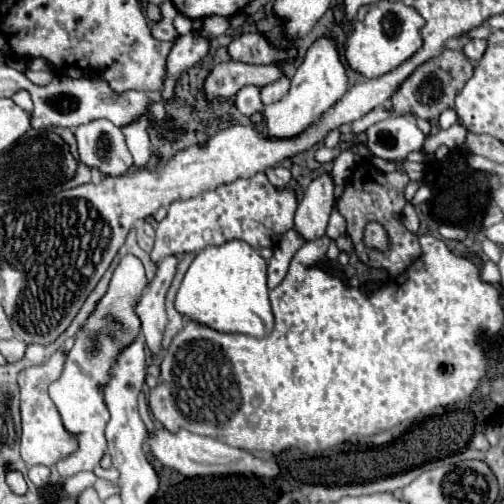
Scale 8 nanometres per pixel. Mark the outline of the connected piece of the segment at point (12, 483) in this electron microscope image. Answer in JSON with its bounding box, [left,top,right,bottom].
[6,472,26,494]

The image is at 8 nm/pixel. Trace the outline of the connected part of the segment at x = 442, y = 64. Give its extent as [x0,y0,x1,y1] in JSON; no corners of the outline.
[390,50,474,122]

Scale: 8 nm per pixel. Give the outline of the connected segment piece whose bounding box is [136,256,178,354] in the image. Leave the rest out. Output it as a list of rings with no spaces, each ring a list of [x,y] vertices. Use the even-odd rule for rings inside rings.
[[[168,256],[160,262],[154,280],[148,284],[146,292],[140,298],[140,304],[136,308],[140,322],[142,322],[142,334],[146,338],[148,348],[152,350],[152,354],[160,352],[162,332],[164,332],[164,326],[168,320],[166,310],[164,310],[164,298],[166,298],[166,292],[172,284],[176,266],[178,266],[176,256]]]

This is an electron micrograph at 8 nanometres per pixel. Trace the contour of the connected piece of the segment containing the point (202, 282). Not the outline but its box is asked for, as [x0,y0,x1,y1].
[176,240,274,338]

